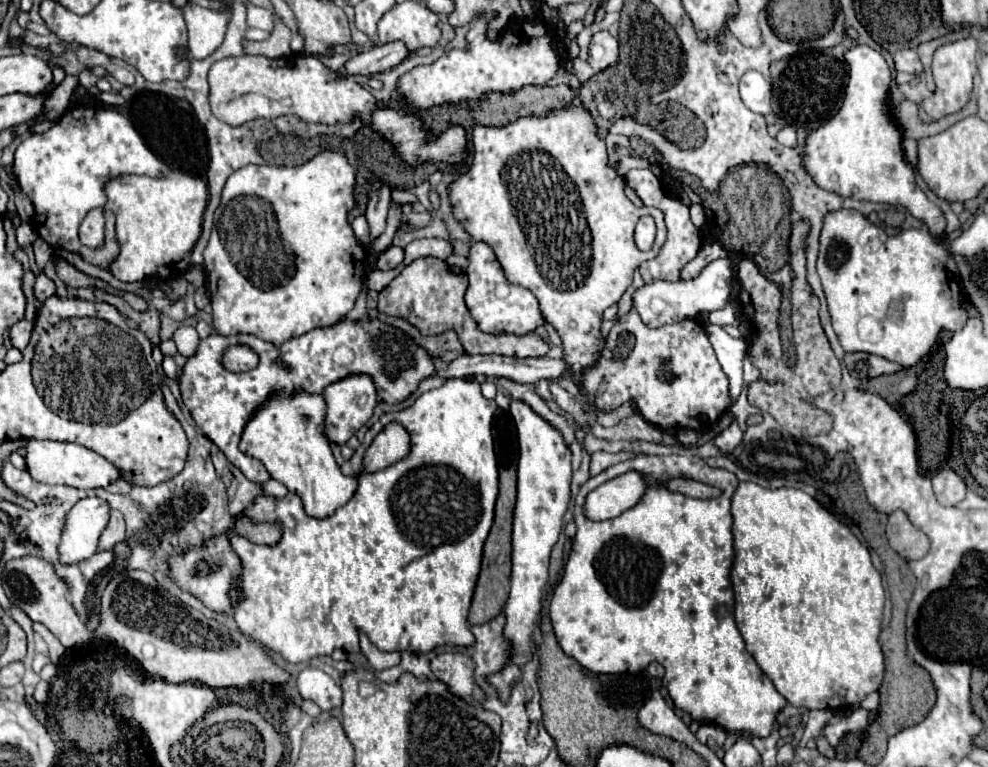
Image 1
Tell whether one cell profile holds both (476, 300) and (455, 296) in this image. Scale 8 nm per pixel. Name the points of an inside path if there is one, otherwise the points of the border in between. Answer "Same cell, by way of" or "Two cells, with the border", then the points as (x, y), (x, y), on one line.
Two cells, with the border (466, 273), (468, 288), (465, 294), (465, 302), (471, 316), (477, 321), (479, 328), (483, 332), (488, 333), (505, 331), (520, 334)

